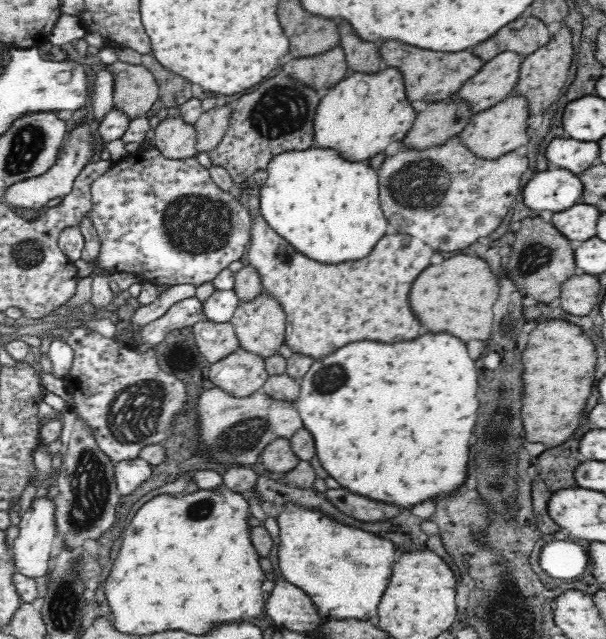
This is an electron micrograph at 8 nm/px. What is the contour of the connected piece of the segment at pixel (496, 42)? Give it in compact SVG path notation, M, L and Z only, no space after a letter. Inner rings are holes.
M531 16L511 22L497 35L493 35L486 42L478 43L471 52L481 58L483 63L491 61L504 51L515 52L525 58L550 41L547 24Z

